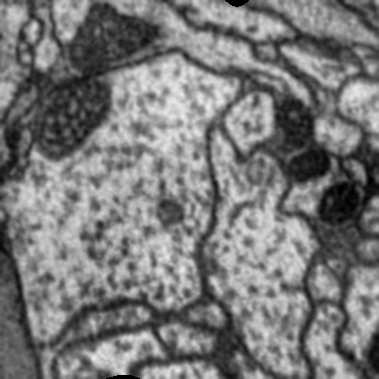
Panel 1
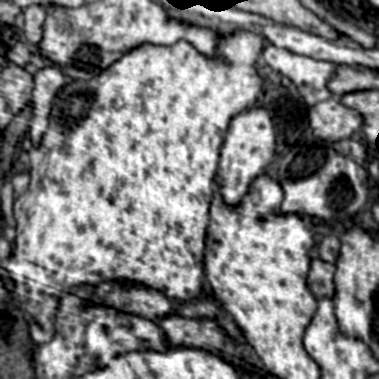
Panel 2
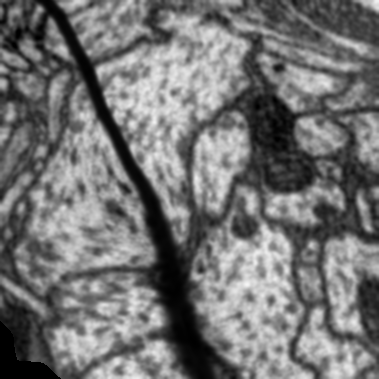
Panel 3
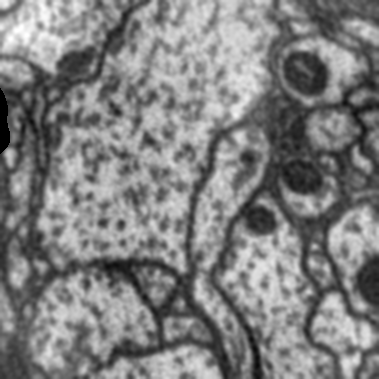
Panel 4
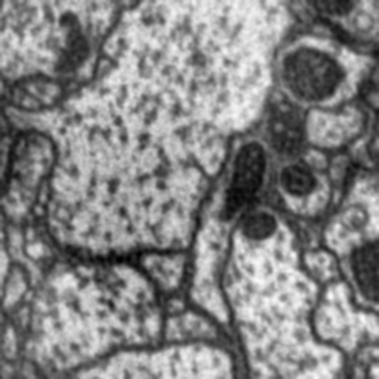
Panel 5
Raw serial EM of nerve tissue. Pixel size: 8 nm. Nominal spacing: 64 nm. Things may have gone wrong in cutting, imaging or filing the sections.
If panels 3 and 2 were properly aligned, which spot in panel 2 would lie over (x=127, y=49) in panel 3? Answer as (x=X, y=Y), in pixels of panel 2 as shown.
(x=132, y=47)

